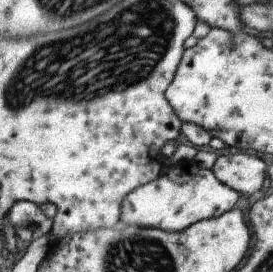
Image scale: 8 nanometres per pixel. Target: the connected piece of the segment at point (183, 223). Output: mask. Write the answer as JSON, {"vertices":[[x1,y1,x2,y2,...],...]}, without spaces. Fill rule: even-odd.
{"vertices":[[194,159,166,167,156,180,135,188,122,204,120,218,125,224,144,228,158,228,178,232,194,222,218,218,232,210,238,202,239,192,222,184,208,168,201,167]]}

